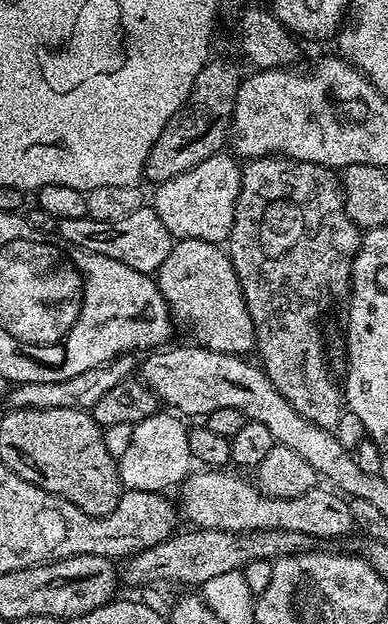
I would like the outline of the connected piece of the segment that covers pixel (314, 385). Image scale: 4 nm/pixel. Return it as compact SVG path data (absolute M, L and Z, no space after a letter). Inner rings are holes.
M272 155L269 157L252 157L242 166L241 191L239 192L239 202L235 208L235 218L231 228L231 236L225 242L227 256L230 257L233 267L237 271L237 279L241 283L243 298L247 300L249 315L253 319L255 328L255 349L258 364L263 373L281 391L281 395L293 408L305 415L305 419L312 421L317 427L338 430L339 420L345 417L345 398L341 392L340 382L331 378L331 373L327 370L327 353L323 350L323 333L319 330L319 320L323 317L323 304L326 303L330 293L335 297L346 298L351 287L351 264L355 261L355 256L359 250L361 240L361 230L353 223L353 219L347 214L347 208L343 202L343 186L336 170L317 163L308 161L294 161L291 157L280 157Z

